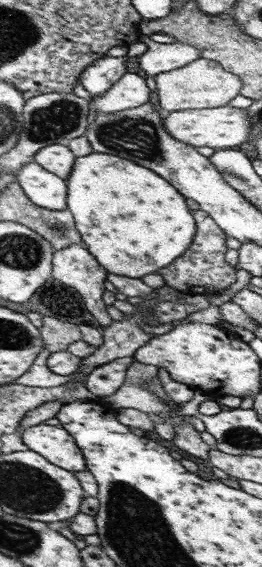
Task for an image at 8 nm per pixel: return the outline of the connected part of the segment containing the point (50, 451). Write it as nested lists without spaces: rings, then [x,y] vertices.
[[[38,424],[27,428],[21,434],[21,439],[30,450],[43,455],[56,466],[63,467],[63,470],[74,474],[84,471],[83,451],[64,427]]]

